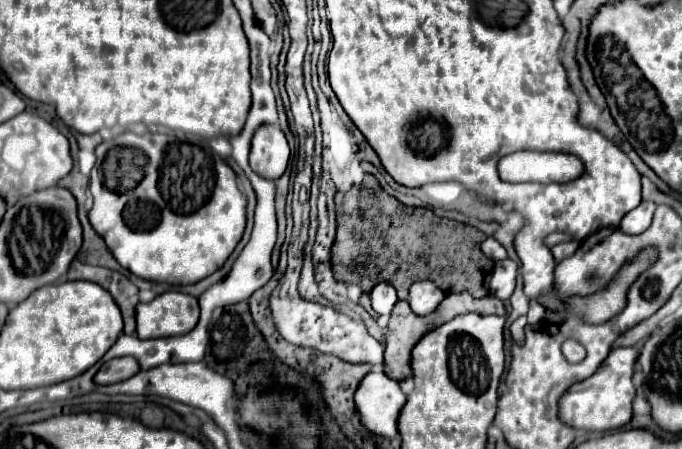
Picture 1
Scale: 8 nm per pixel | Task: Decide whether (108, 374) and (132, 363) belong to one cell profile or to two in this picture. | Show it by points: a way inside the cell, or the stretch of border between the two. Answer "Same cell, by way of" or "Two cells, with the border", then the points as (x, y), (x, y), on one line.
Same cell, by way of (120, 364)

